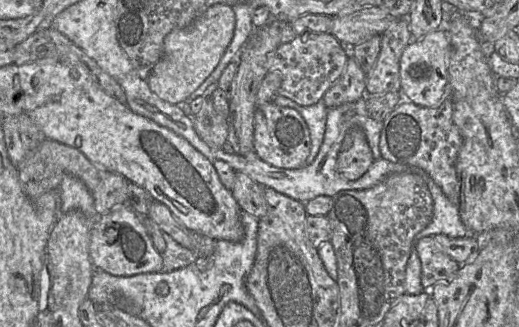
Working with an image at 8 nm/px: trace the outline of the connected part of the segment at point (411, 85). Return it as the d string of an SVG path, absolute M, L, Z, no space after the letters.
M441 29L430 32L422 39L410 43L403 51L400 58L400 92L406 100L421 107L438 107L446 98L450 98L447 73L449 37L446 30Z

